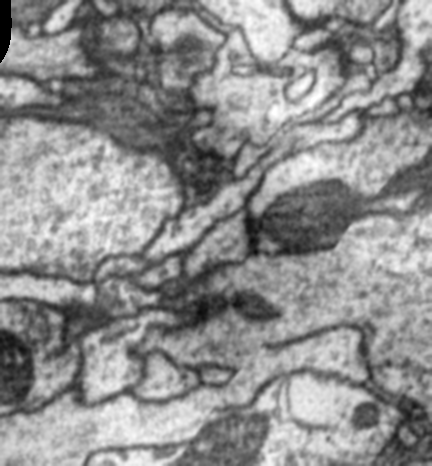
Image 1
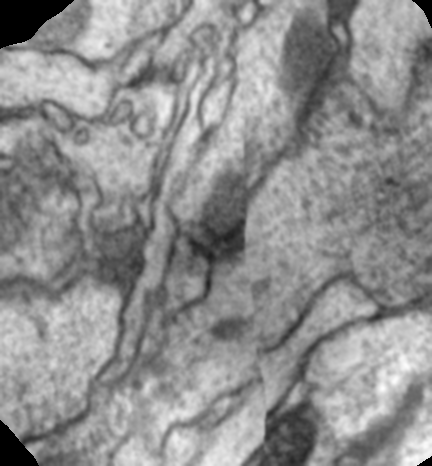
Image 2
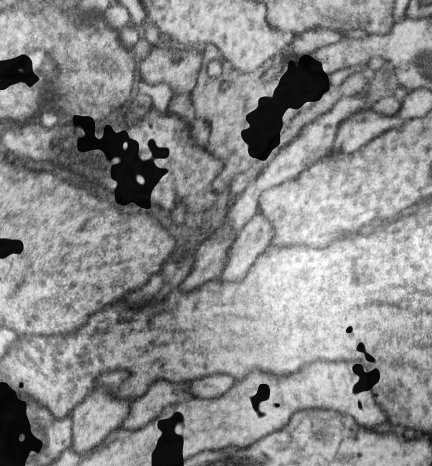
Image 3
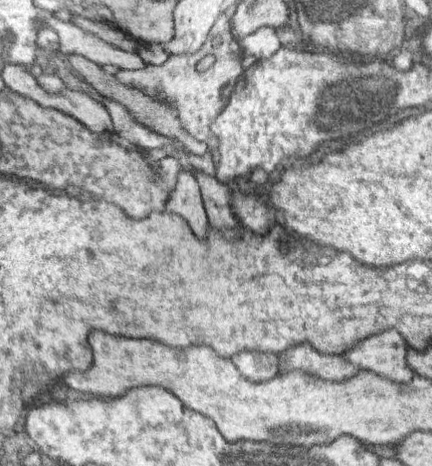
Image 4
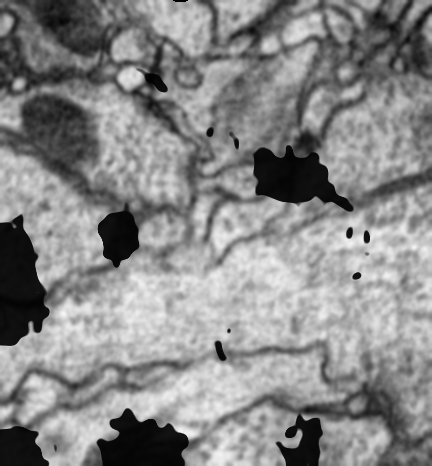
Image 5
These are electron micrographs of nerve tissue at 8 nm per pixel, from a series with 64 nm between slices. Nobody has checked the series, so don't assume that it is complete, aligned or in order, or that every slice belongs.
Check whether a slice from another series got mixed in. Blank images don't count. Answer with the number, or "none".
none

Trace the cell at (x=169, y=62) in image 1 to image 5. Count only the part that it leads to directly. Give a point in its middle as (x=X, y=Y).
(x=131, y=46)

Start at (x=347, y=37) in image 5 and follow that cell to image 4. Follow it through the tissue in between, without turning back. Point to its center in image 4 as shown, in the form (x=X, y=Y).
(x=47, y=39)

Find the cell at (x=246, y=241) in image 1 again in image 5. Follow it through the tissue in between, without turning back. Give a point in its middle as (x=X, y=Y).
(x=237, y=220)

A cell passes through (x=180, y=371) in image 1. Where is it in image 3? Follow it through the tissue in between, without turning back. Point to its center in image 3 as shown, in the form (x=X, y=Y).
(x=161, y=395)

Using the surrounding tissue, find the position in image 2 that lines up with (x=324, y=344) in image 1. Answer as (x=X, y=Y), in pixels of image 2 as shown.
(x=321, y=313)

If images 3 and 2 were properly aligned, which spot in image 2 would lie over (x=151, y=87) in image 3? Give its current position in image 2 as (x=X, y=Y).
(x=14, y=158)

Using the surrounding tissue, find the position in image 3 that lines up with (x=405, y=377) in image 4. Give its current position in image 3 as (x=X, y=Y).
(x=73, y=449)

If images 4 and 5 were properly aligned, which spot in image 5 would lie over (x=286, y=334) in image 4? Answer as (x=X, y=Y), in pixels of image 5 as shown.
(x=124, y=357)

